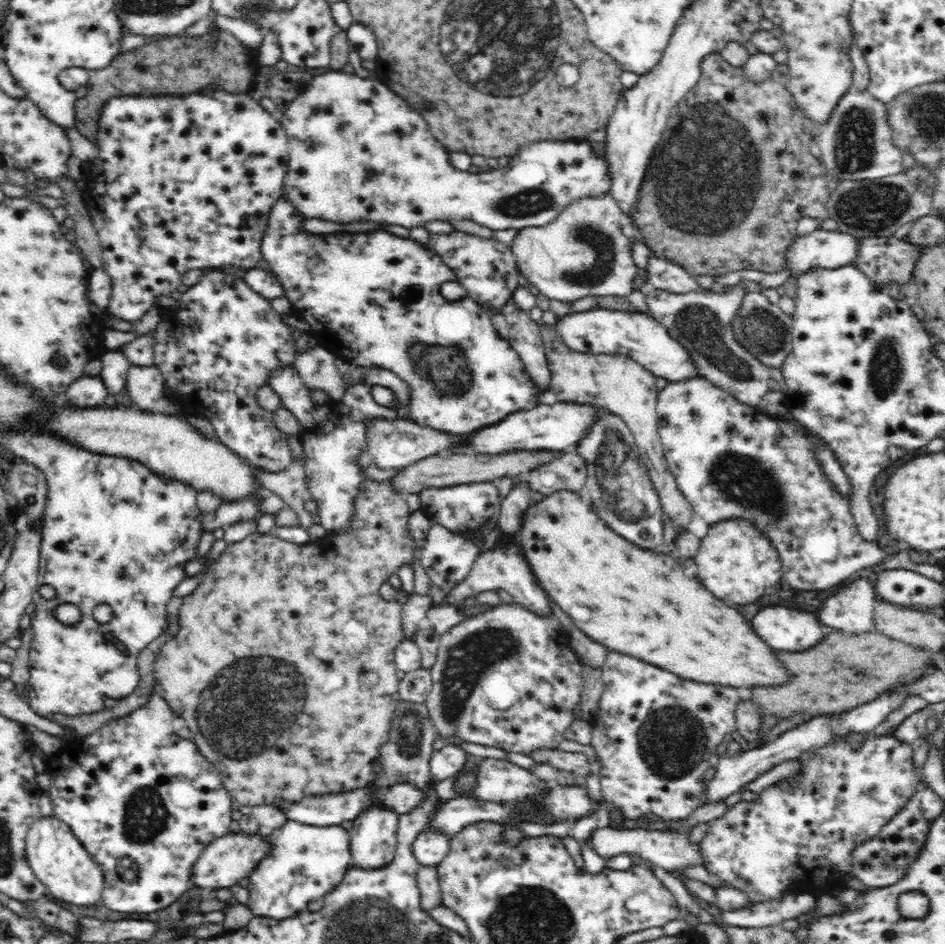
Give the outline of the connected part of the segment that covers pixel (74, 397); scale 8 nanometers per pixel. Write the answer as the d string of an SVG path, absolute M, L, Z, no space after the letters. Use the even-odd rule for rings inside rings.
M100 375L84 376L84 378L78 378L76 382L70 384L70 388L66 392L66 398L74 406L88 408L88 406L102 404L104 398L108 396L108 392Z

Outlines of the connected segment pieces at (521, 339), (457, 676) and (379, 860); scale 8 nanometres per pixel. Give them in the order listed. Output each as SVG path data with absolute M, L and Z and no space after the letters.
M509 302L500 310L510 325L510 346L514 349L541 392L550 391L550 369L546 362L540 326L531 320L529 311Z
M500 604L490 607L487 611L463 620L441 635L437 650L436 662L430 668L432 687L428 691L425 705L427 706L432 724L437 734L442 737L458 737L460 741L473 742L482 746L496 747L508 753L530 755L536 750L556 749L565 740L564 732L572 724L574 708L581 698L582 672L584 664L576 652L569 646L568 632L564 630L558 619L553 617L539 617L519 604Z
M380 805L364 810L348 831L353 865L362 869L383 868L394 860L398 844L399 815Z

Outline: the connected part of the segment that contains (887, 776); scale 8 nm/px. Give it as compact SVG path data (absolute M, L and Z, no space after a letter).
M874 731L864 734L852 734L840 739L834 740L831 744L824 746L823 748L814 750L814 752L805 753L800 756L798 760L804 763L804 766L800 771L790 777L788 780L782 780L776 784L764 789L760 794L760 797L756 802L743 802L739 801L733 807L729 808L728 812L724 814L720 819L712 821L708 832L704 838L702 838L700 844L700 854L702 854L703 866L713 876L718 876L728 888L734 888L742 891L742 893L748 896L750 904L763 903L771 901L772 899L781 899L786 893L792 893L796 891L804 891L812 895L831 892L832 889L843 888L844 880L846 878L854 878L852 873L851 860L853 850L860 843L875 837L880 829L900 813L902 809L906 807L906 804L912 800L912 795L916 792L916 789L920 787L920 784L927 784L920 780L916 776L913 766L913 750L912 744L907 744L904 741L900 741L890 735L876 736Z

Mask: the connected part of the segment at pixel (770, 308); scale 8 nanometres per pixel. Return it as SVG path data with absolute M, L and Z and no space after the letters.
M749 292L744 296L739 311L732 320L732 331L738 344L751 352L767 367L780 368L792 352L792 318L782 312L777 304L769 302L761 292Z

